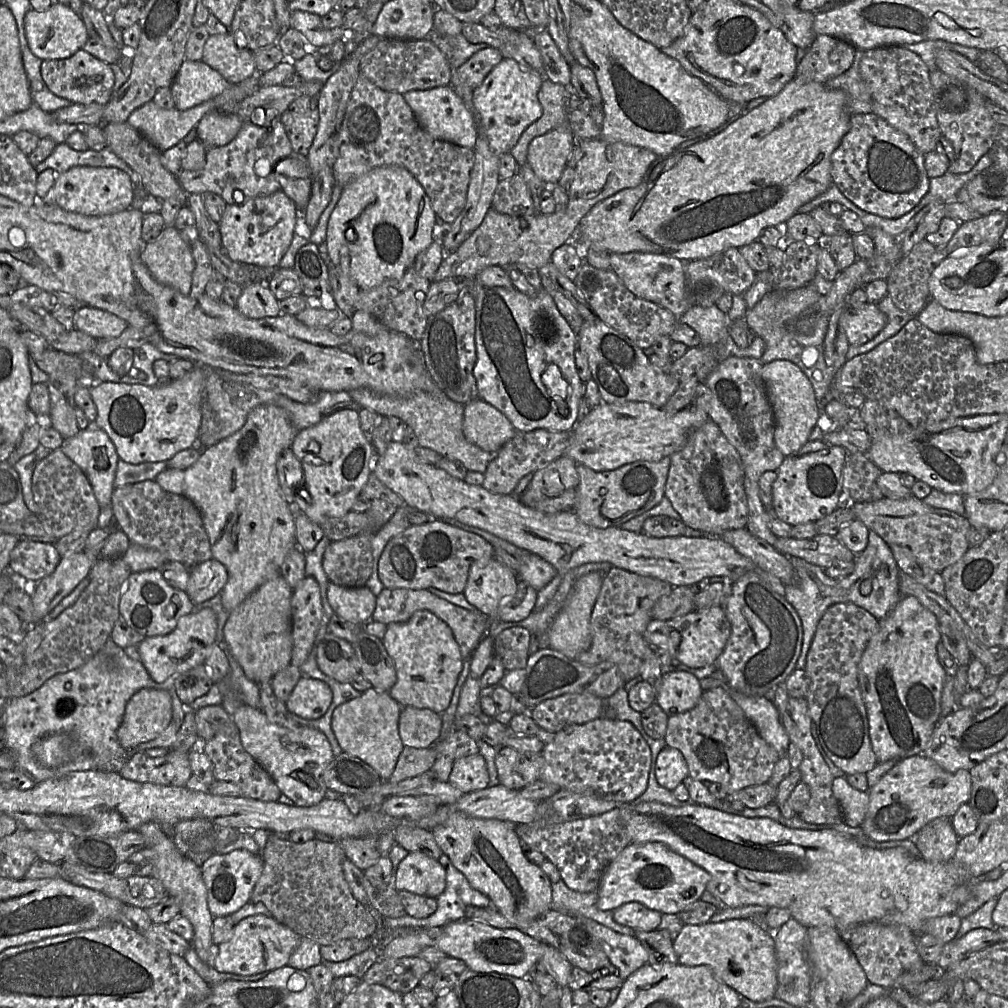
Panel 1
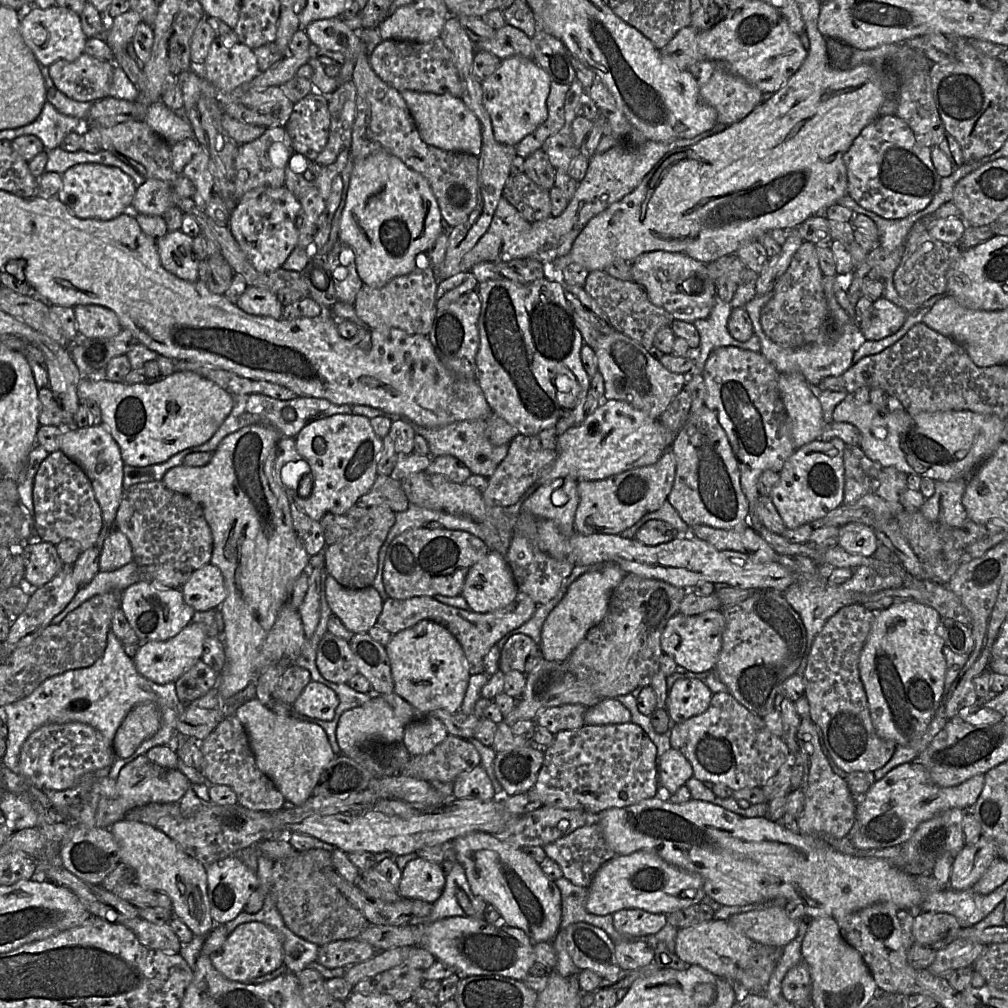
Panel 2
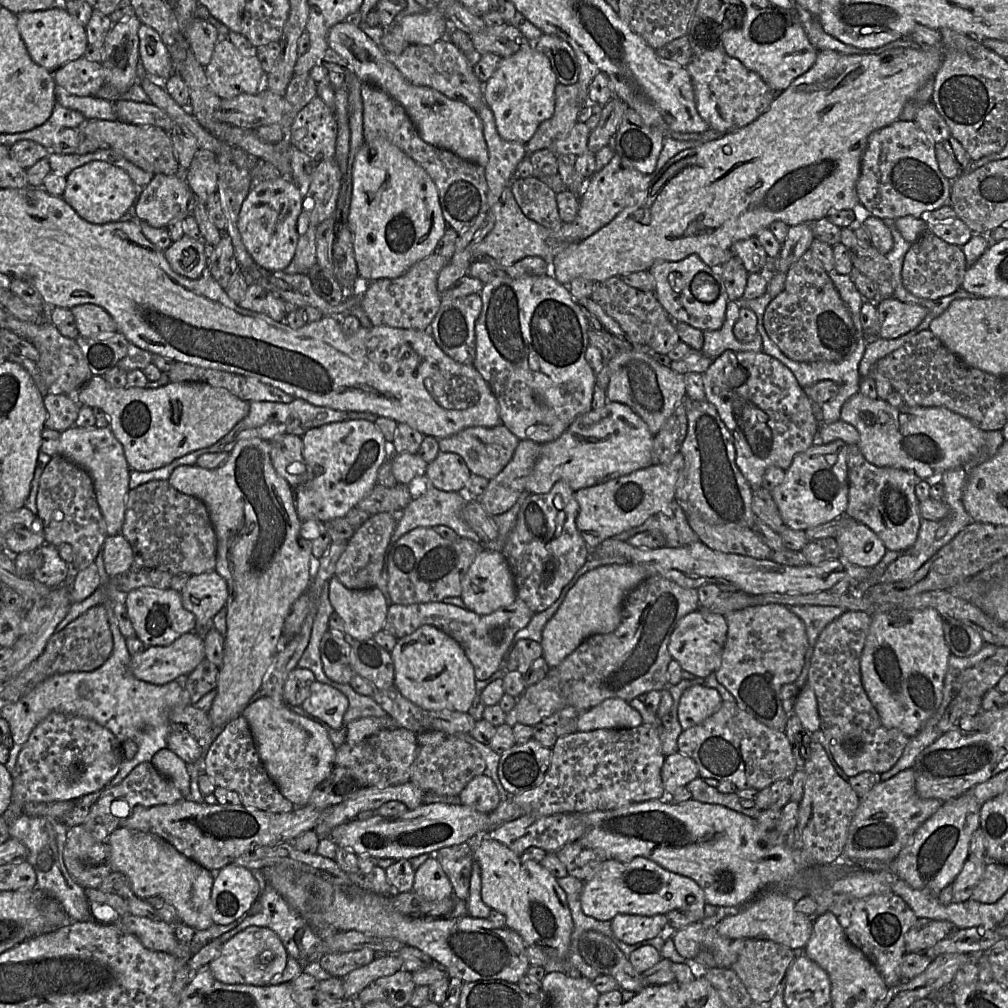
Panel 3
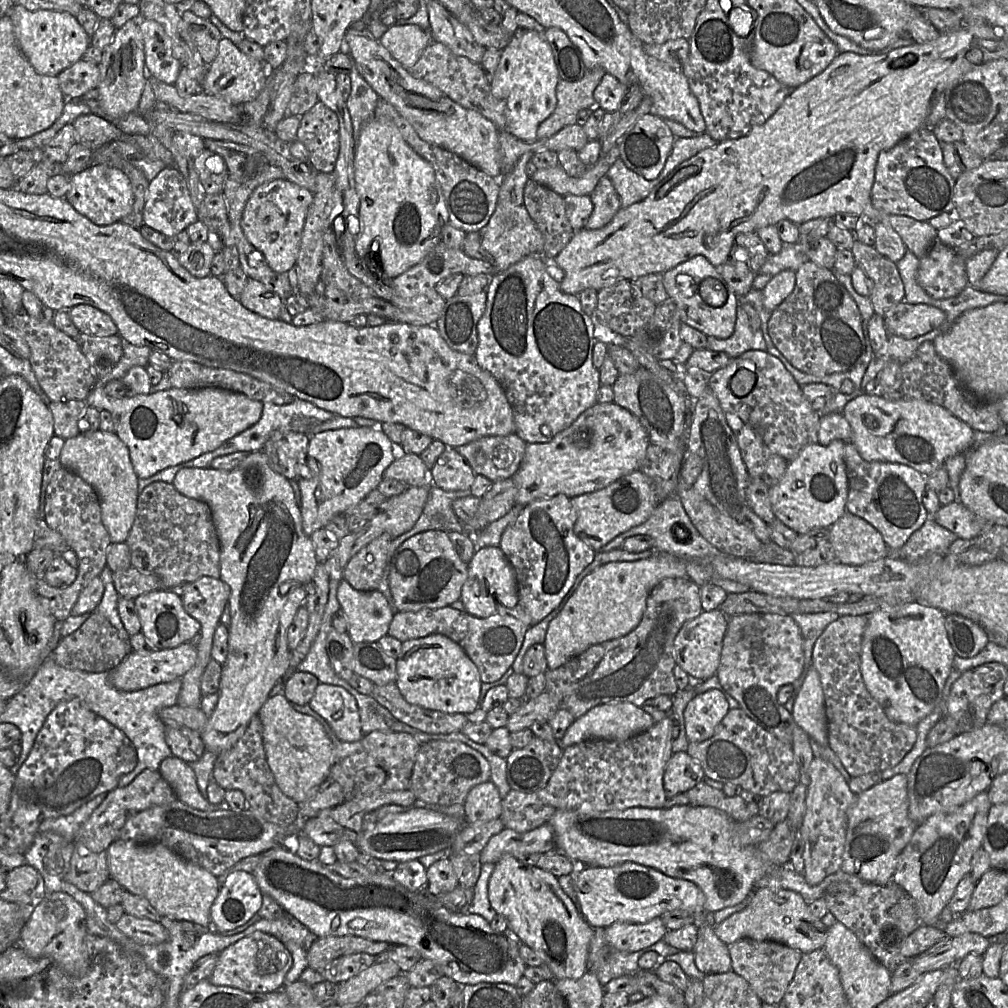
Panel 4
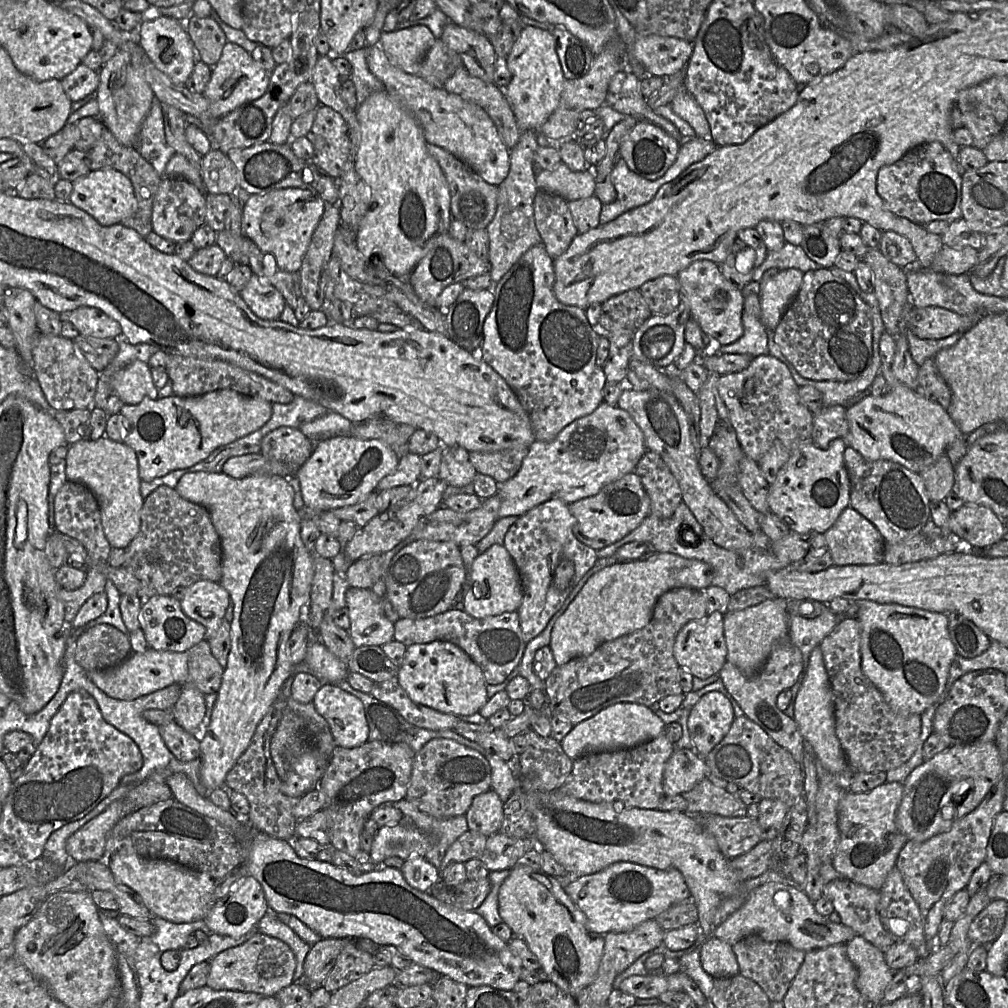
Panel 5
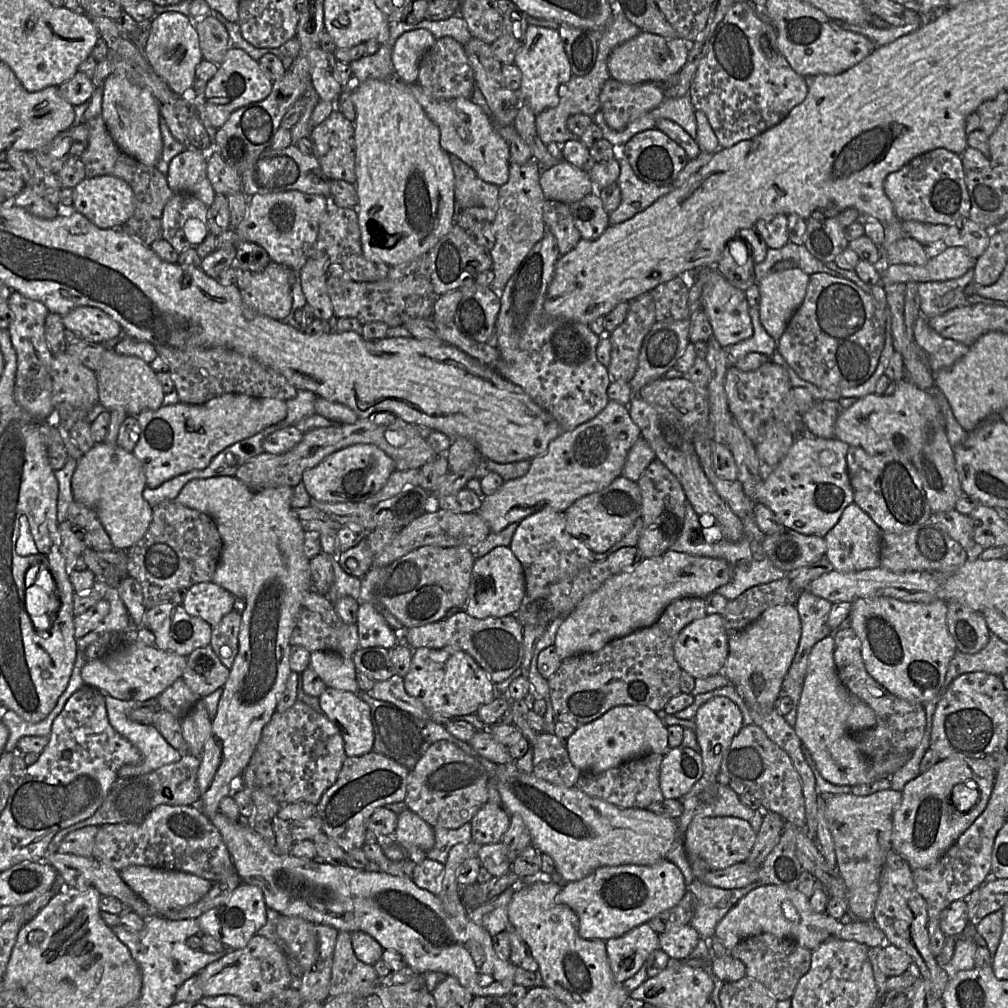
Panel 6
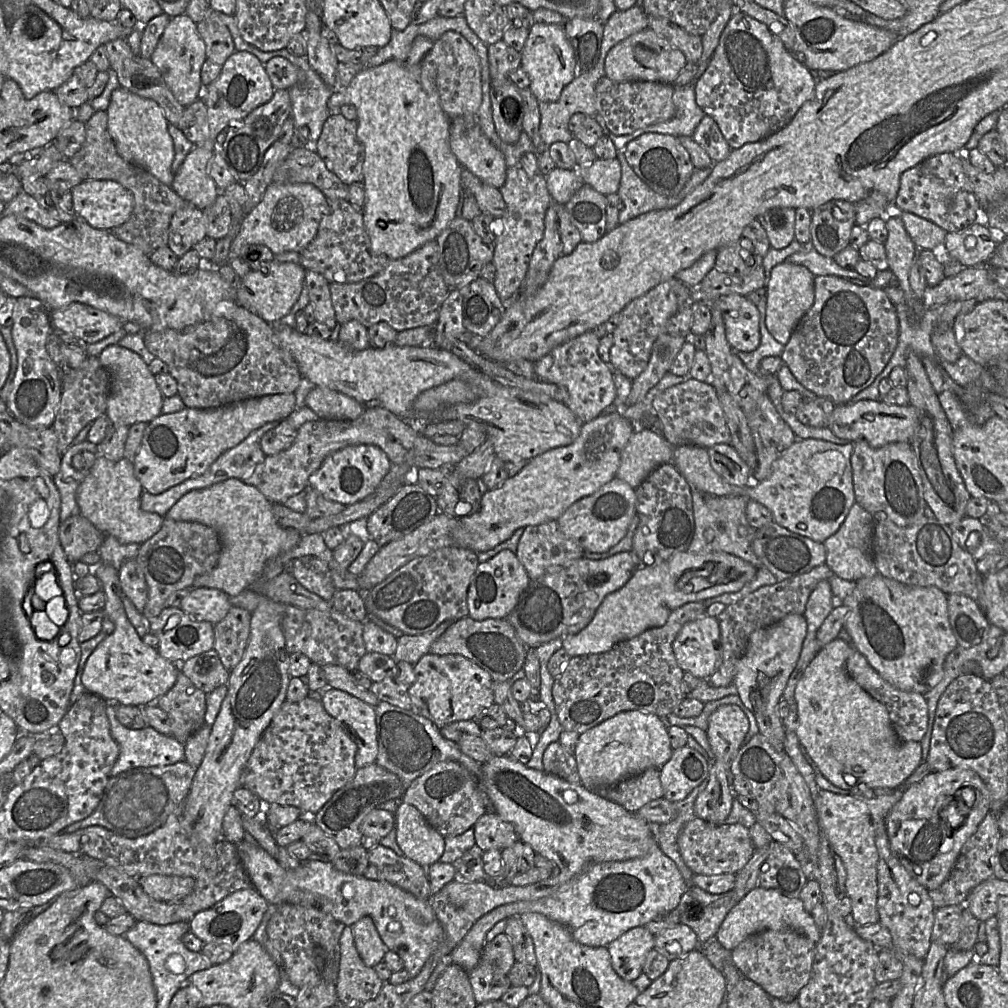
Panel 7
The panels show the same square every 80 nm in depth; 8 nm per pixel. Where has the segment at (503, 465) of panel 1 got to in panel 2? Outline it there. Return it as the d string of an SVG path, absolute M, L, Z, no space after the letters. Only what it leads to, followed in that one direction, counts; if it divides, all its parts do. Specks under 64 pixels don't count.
M553 429L544 430L536 436L516 435L508 444L506 457L488 478L488 486L482 493L486 505L490 507L514 505L529 487L536 484L540 473L556 458L557 437Z

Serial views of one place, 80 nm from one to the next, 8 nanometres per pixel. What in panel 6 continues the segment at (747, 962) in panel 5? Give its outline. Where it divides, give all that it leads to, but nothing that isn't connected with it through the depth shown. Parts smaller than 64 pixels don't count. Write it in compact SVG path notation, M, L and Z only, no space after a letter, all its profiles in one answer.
M767 933L741 940L729 953L744 965L746 977L762 984L776 1001L791 998L797 983L809 970L812 955L812 951L793 940Z

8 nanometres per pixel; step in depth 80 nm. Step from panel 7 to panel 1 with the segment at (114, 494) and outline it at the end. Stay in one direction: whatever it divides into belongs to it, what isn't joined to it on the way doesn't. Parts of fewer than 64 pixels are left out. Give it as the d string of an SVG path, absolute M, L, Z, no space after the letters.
M91 424L87 429L79 431L75 436L63 439L63 444L59 449L86 475L100 507L111 506L112 494L116 488L114 483L115 474L120 458L107 433Z

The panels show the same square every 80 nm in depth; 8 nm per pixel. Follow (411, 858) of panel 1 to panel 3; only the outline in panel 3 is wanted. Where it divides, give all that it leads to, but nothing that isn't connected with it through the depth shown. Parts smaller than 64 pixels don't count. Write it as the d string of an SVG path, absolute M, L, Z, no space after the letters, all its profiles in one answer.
M429 858L416 869L412 891L429 901L453 897L452 884L435 858Z

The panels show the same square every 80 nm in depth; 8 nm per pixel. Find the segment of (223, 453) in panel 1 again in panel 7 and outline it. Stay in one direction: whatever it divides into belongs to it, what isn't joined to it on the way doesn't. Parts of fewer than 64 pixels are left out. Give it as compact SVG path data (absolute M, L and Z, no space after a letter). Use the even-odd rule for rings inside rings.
M236 478L189 491L172 506L166 517L198 522L218 532L222 544L218 562L210 572L198 576L192 587L216 588L229 597L246 589L258 589L267 562L296 546L302 537L296 529L281 527L274 517L273 503L257 488ZM265 598L251 613L250 636L243 657L230 672L228 691L220 711L211 727L203 760L195 772L190 791L181 809L182 825L194 847L202 852L215 845L222 838L222 822L228 808L233 804L234 791L241 785L246 764L261 735L270 725L273 717L286 702L290 682L290 653L281 628L281 610L284 603Z

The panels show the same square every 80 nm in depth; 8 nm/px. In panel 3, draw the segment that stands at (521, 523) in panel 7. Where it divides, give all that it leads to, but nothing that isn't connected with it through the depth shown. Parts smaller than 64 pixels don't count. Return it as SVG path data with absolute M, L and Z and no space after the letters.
M608 401L601 408L591 409L578 416L556 440L541 444L540 455L527 479L525 490L530 494L546 494L556 482L563 481L576 492L647 468L652 465L654 436L644 420L630 407L620 402Z

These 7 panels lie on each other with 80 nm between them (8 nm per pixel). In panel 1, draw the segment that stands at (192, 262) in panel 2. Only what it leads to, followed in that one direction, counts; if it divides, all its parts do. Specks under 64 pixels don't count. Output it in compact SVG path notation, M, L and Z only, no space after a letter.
M166 226L156 239L145 243L141 259L156 281L189 294L195 268L191 243L175 226Z

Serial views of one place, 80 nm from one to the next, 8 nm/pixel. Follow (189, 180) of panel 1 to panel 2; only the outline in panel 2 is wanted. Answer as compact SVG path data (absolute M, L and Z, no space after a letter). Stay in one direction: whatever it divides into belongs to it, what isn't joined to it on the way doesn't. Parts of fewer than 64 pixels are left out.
M285 127L268 128L256 140L239 145L235 161L236 199L240 200L245 193L256 188L283 186L284 165L294 152Z

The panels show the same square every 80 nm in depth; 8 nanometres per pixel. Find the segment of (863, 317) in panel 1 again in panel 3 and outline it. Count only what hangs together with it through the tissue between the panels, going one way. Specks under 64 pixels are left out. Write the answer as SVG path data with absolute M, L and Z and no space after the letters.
M888 298L876 305L879 318L877 338L895 339L915 329L928 314L928 309Z

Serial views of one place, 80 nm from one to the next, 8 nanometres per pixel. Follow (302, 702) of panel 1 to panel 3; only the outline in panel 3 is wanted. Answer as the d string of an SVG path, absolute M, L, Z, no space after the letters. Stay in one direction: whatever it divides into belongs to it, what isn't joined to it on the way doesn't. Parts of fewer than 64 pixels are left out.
M315 681L310 687L310 695L301 707L310 715L326 722L333 729L341 729L348 704L348 699L342 692Z

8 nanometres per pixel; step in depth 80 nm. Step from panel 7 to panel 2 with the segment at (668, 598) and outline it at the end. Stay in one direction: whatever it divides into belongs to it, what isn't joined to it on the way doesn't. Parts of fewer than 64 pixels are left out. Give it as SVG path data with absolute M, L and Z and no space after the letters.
M611 565L587 572L571 584L562 601L549 614L543 625L540 648L544 659L566 662L587 632L606 616L611 595L626 574L618 565Z

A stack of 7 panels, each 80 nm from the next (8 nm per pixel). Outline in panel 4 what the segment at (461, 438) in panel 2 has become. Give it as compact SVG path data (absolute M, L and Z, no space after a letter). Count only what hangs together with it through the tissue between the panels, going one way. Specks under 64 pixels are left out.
M515 433L505 436L485 436L467 444L453 447L469 463L476 475L483 475L492 482L512 477L520 467L527 443Z

